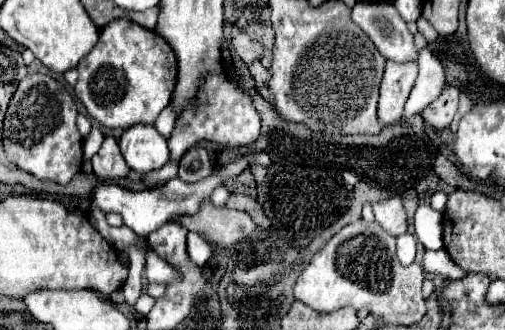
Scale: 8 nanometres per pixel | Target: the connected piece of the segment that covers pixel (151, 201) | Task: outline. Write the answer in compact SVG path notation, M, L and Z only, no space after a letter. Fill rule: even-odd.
M250 152L248 156L242 156L242 158L236 158L232 162L228 162L220 172L214 172L212 176L196 182L196 184L190 184L190 182L184 182L180 178L172 178L166 182L166 186L162 188L156 188L156 190L144 190L144 192L130 192L122 186L100 186L94 190L94 198L92 198L92 204L102 208L104 212L118 212L122 218L124 218L124 224L128 228L132 228L136 234L140 236L148 236L150 232L154 232L156 228L160 228L162 224L174 220L176 216L182 216L182 214L196 214L198 212L198 206L200 206L200 200L204 198L210 198L212 190L216 186L220 186L226 178L234 178L238 176L246 166L250 164L262 164L262 166L268 166L272 160L270 160L270 154L268 152Z

